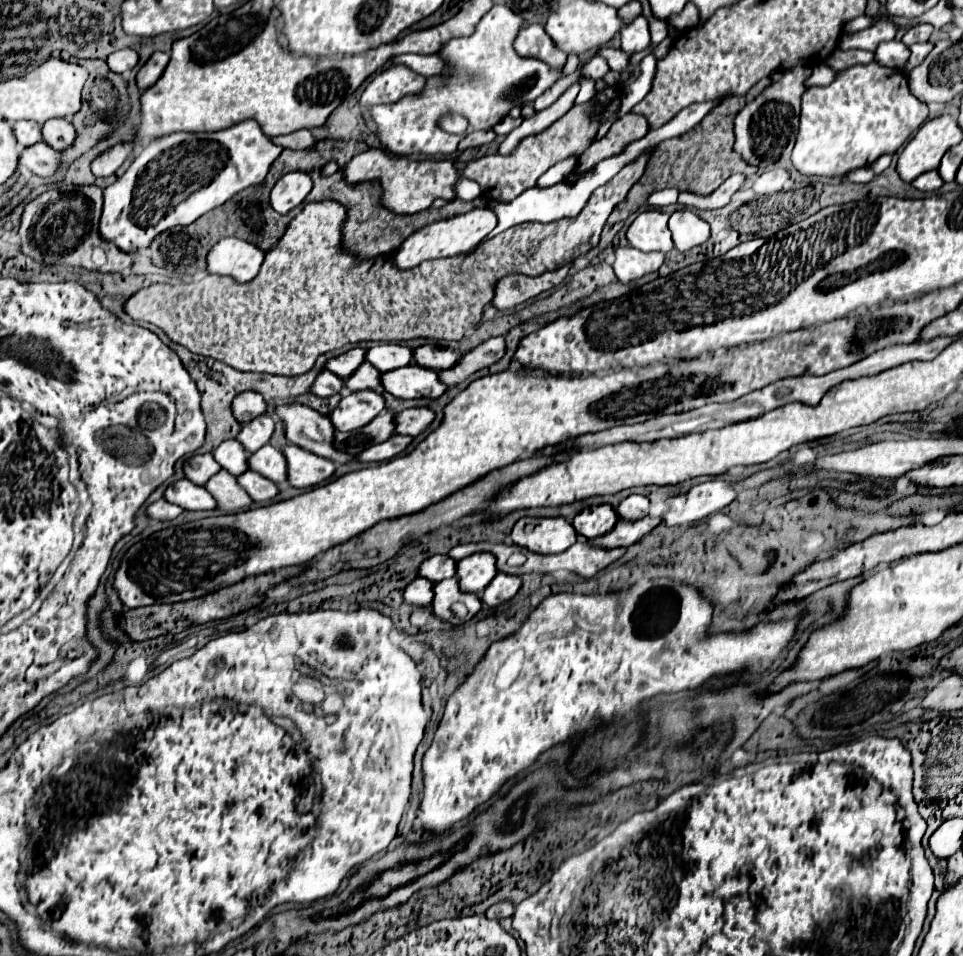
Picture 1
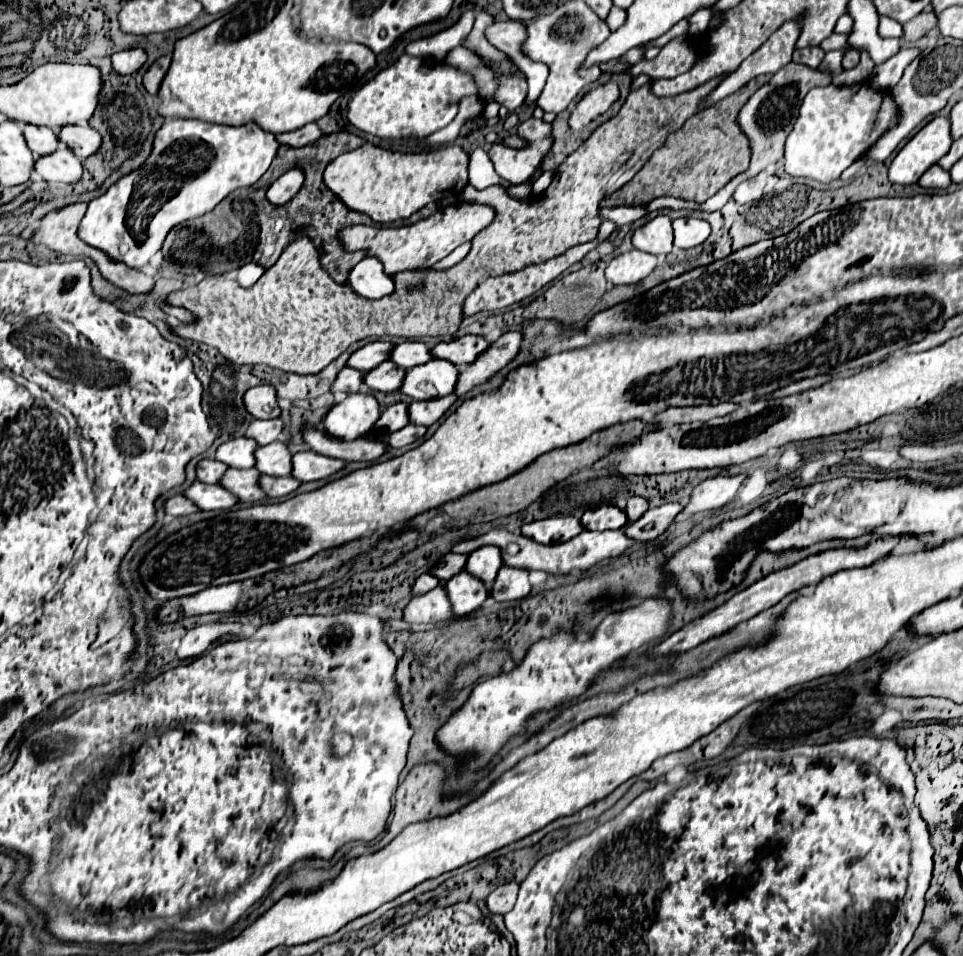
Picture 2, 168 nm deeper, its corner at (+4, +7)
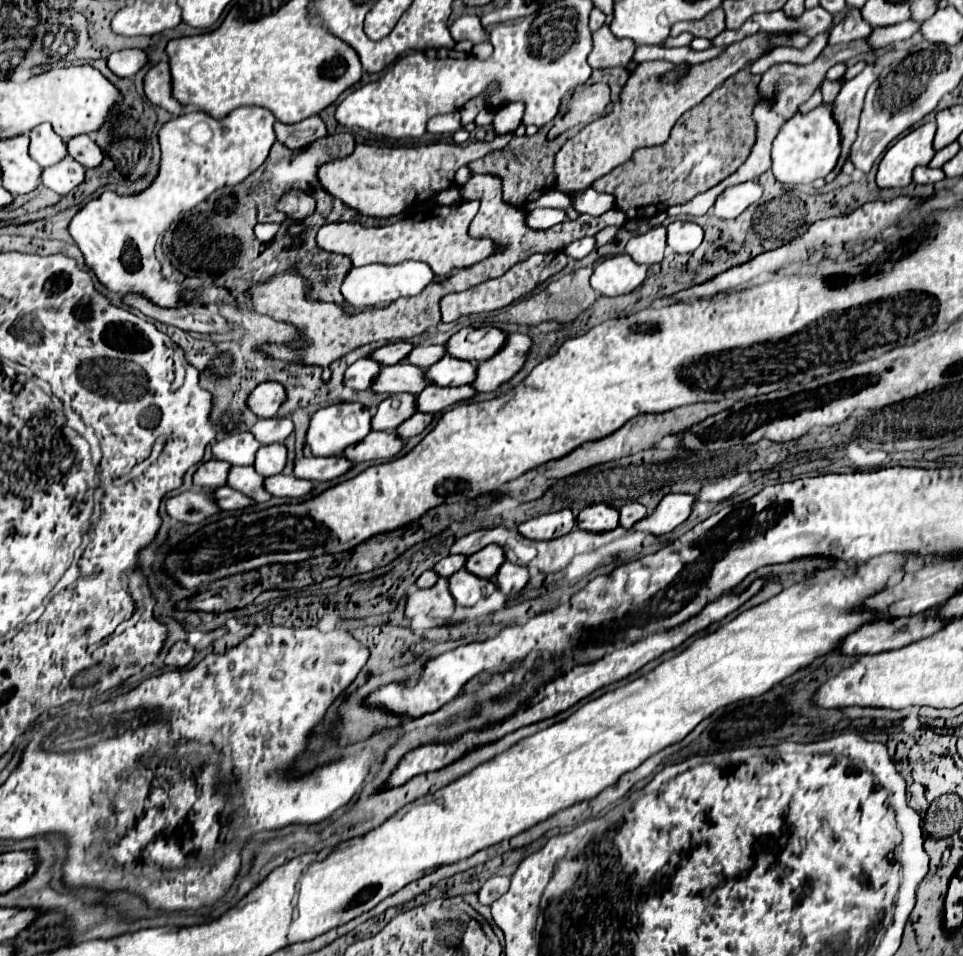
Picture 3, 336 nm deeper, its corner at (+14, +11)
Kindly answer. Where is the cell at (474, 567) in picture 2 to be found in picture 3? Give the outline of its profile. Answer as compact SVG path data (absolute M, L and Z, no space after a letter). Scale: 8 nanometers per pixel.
M486 545L484 549L476 551L474 555L470 555L466 559L466 569L478 577L484 577L484 579L490 579L496 575L498 567L504 563L504 551L502 547L496 547L496 545Z

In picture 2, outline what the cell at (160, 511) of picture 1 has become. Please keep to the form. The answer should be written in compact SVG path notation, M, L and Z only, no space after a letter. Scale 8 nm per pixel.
M174 495L170 497L166 503L164 503L164 509L168 515L174 515L174 517L180 517L180 515L192 515L196 511L200 511L188 497L184 495Z

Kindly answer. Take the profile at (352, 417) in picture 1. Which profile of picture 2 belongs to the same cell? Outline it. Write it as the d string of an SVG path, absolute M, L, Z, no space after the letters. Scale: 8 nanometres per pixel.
M352 393L324 417L324 431L342 441L364 437L380 417L378 401L370 393Z

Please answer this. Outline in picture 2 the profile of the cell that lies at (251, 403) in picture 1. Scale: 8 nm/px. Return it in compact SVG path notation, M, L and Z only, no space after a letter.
M258 385L246 391L244 403L254 419L276 419L280 417L280 407L276 401L276 389L272 385Z

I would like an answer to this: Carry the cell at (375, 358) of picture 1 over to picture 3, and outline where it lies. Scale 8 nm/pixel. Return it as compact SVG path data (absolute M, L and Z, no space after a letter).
M416 345L416 347L408 353L406 363L426 369L426 367L430 367L432 363L436 363L438 359L442 359L444 353L446 353L446 351L444 351L444 345Z

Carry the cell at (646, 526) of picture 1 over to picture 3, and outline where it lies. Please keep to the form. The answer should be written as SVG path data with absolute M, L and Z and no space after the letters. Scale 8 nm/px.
M666 495L658 507L654 509L654 513L646 515L646 519L640 519L638 523L634 523L634 531L646 531L652 535L664 535L670 533L674 527L678 527L692 509L694 503L694 495Z

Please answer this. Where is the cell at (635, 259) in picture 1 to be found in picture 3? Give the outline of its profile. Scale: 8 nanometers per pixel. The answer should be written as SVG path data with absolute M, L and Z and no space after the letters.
M614 255L606 257L600 265L596 265L592 273L592 287L600 295L616 297L634 291L646 277L646 265L636 263L630 255Z

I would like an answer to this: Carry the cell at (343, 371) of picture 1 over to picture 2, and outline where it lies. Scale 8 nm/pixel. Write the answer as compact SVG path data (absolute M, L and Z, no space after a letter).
M390 341L368 343L362 349L358 349L358 351L352 353L348 365L350 367L356 367L360 371L370 371L372 367L378 367L380 363L384 363L384 361L390 359L392 347L394 347L394 343L390 343Z

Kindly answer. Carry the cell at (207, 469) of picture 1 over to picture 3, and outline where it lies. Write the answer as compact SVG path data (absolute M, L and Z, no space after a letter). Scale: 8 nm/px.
M210 459L210 461L202 463L196 469L196 473L194 473L194 485L196 487L204 487L204 489L222 487L226 483L228 469L230 469L230 463L218 461L218 459Z

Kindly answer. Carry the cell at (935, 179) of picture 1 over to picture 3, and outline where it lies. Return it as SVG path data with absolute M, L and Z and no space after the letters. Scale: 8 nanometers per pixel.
M916 167L914 169L914 181L916 183L938 183L944 179L942 169L932 169L932 167Z

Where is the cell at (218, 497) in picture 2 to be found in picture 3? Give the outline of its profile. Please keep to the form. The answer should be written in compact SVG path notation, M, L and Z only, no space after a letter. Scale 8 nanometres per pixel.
M228 485L216 487L216 489L212 491L212 495L214 495L214 501L218 503L218 507L224 509L224 511L238 511L238 509L244 509L244 507L254 505L254 501L252 501L250 497L246 497L246 495L238 493L238 491L234 491L234 489L228 487Z

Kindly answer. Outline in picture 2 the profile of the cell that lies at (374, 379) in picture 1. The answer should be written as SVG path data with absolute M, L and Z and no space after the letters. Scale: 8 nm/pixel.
M386 361L378 365L376 369L368 371L364 377L364 383L372 391L382 391L382 393L394 393L400 389L400 383L404 381L406 369L396 367L396 363Z

